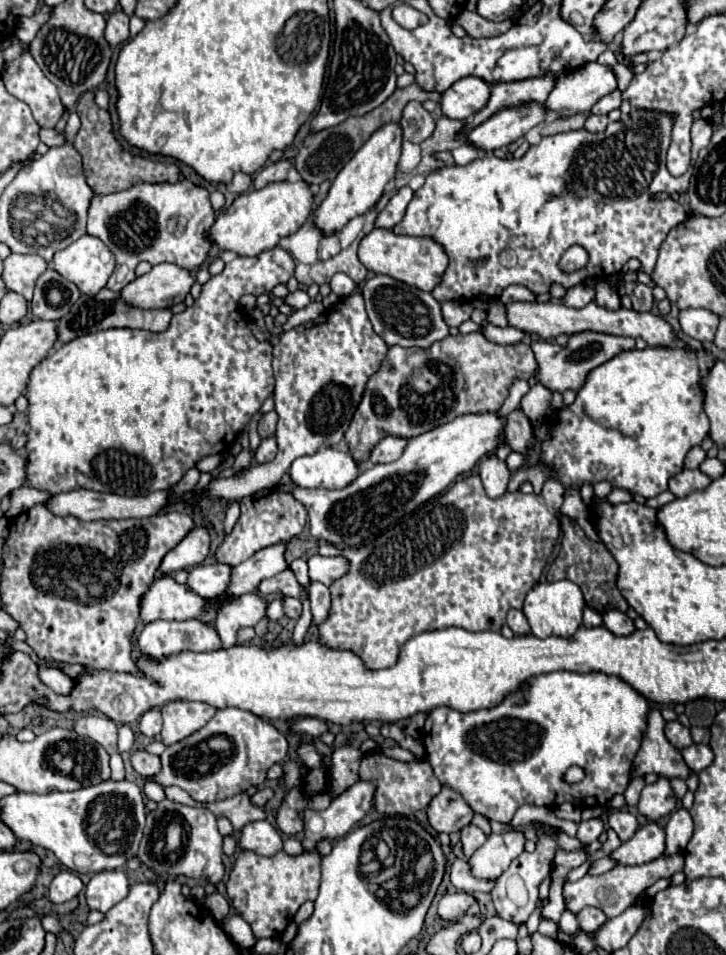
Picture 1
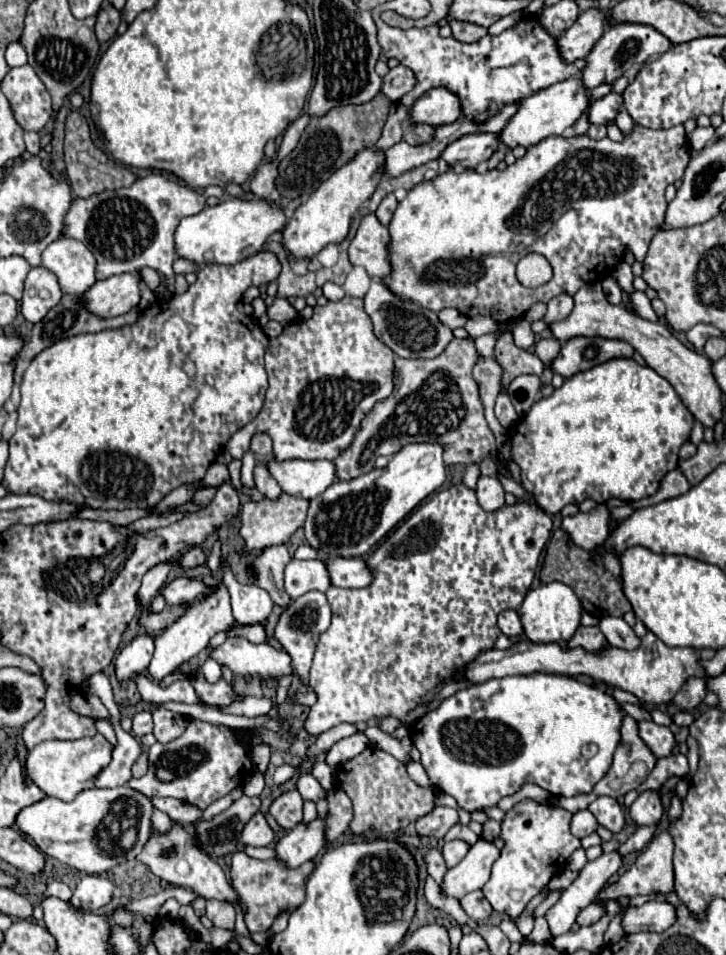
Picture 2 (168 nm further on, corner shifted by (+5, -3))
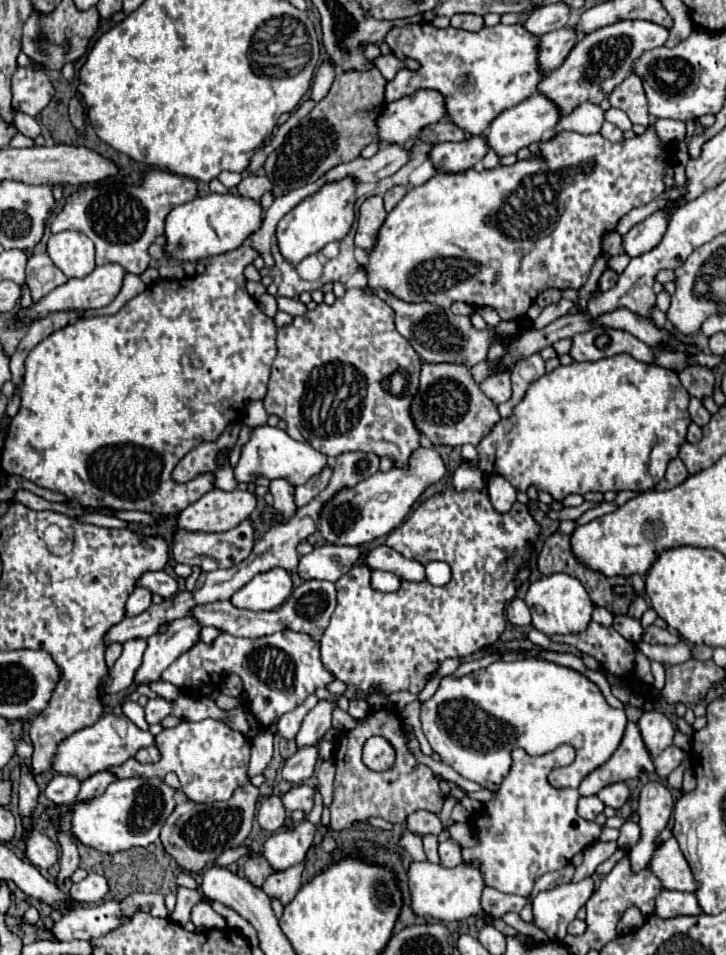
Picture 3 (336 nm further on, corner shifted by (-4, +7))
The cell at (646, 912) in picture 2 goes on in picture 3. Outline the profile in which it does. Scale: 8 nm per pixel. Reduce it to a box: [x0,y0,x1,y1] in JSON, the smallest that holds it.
[654,889,702,919]

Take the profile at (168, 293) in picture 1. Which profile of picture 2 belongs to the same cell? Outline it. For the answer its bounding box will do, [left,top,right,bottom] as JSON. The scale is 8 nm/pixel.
[85,273,141,317]

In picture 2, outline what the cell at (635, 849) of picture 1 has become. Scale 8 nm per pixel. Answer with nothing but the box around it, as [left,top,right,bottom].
[547,849,623,935]

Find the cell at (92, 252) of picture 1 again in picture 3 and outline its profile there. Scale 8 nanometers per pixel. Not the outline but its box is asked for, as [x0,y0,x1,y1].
[48,231,94,277]

